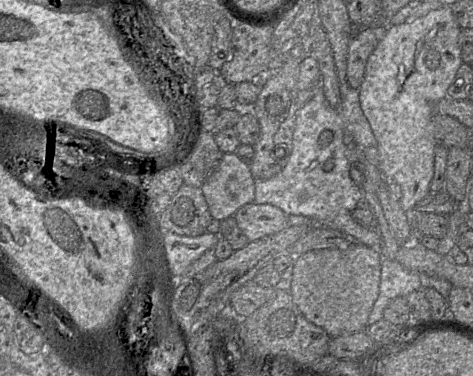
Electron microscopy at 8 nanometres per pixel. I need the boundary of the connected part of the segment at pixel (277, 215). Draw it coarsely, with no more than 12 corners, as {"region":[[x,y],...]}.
{"region":[[248,203],[233,217],[248,242],[279,232],[288,216]]}

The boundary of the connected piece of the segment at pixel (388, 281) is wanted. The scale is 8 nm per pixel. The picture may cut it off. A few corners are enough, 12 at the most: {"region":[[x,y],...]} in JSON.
{"region":[[382,260],[379,295],[367,321],[383,319],[387,305],[421,289],[420,275]]}

